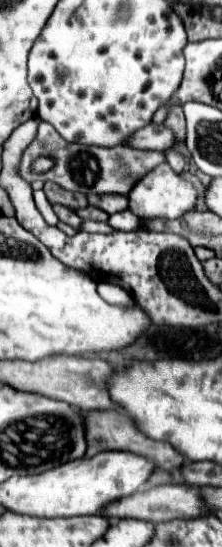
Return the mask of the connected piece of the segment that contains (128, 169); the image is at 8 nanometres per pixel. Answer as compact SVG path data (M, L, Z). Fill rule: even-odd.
M39 122L37 136L31 142L31 146L25 148L19 164L19 176L27 180L29 184L35 180L51 180L59 184L63 190L69 192L83 192L83 194L125 194L129 190L129 184L137 182L145 174L149 174L153 168L165 162L163 152L153 150L137 150L127 144L115 146L115 148L99 148L99 146L79 146L73 142L67 142L57 134L57 130L49 122ZM37 154L55 154L57 164L47 174L31 174L27 166L31 166L31 158L37 158Z

